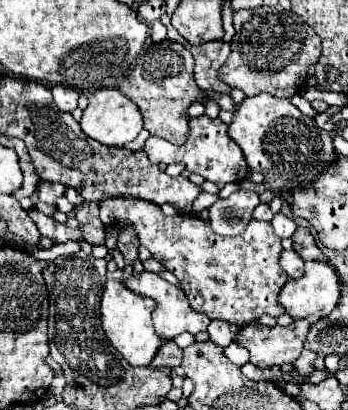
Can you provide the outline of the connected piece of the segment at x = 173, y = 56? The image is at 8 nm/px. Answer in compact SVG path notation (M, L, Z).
M169 40L155 44L155 52L141 50L141 54L137 54L137 62L133 64L131 74L125 78L125 82L121 82L117 90L137 104L139 112L145 118L145 130L149 130L151 136L165 138L173 144L183 144L187 140L187 134L189 134L187 108L193 102L207 102L211 98L221 106L221 110L235 108L235 102L231 100L229 94L203 92L195 84L191 52L185 46L169 42Z

